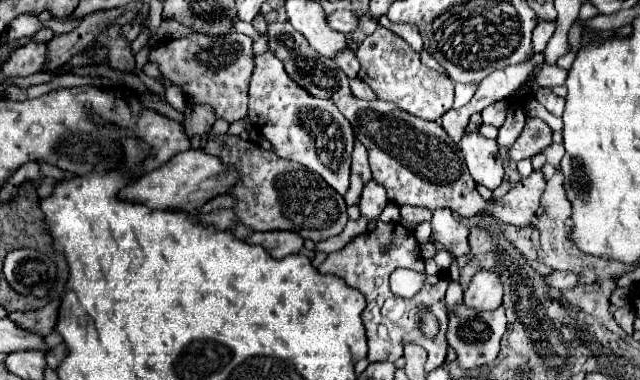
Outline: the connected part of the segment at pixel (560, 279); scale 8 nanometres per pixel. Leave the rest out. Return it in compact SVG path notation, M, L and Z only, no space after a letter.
M553 272L545 278L547 286L559 288L559 290L571 290L577 286L577 274L575 272Z

